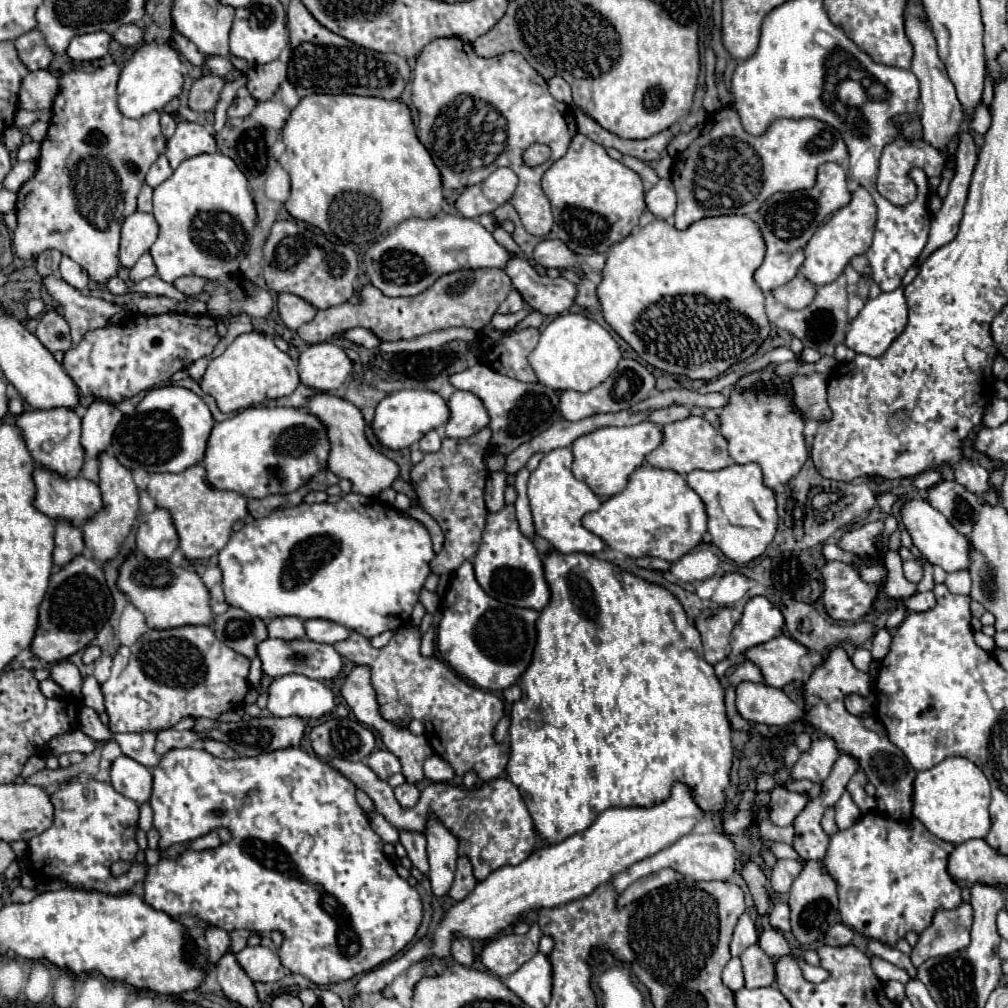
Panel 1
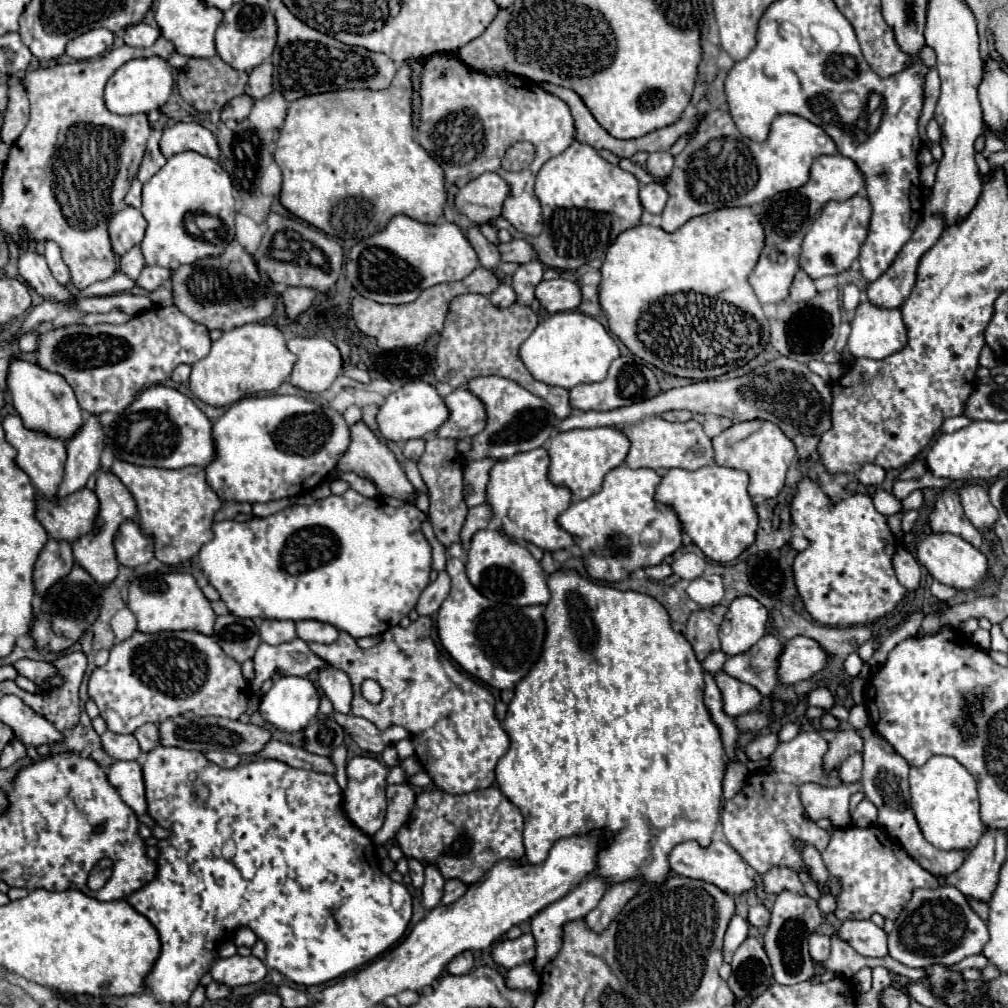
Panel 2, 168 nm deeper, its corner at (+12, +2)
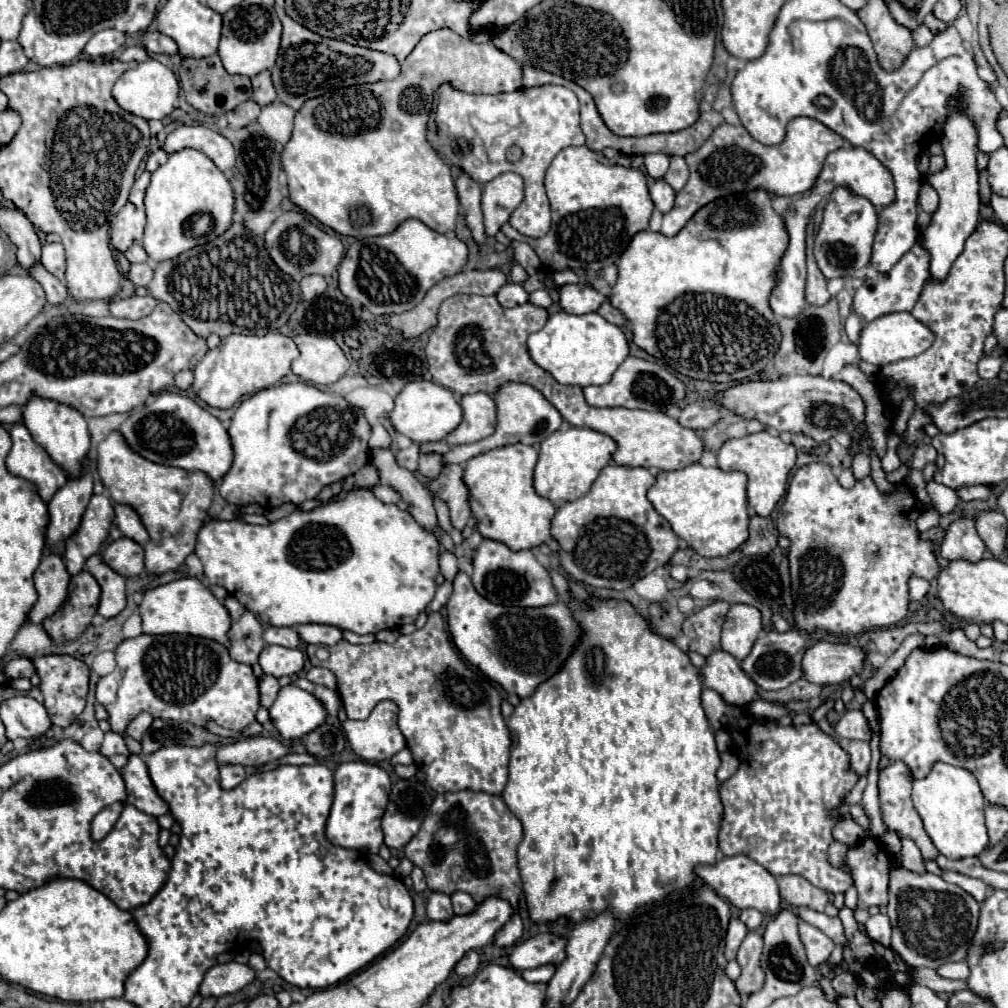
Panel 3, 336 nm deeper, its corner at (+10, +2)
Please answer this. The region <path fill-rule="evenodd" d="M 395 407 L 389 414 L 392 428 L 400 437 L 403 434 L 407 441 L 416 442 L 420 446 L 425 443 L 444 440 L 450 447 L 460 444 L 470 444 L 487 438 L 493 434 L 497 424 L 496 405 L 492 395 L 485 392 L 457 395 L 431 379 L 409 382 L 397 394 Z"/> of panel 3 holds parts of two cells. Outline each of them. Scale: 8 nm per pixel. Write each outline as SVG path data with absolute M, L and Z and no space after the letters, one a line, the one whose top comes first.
M431 379L409 382L397 394L394 404L395 407L389 414L392 428L398 432L400 437L405 434L409 438L407 441L416 442L420 446L444 440L459 426L463 416L457 395L452 390L432 382Z
M485 392L459 396L462 419L459 426L445 437L450 447L470 444L493 434L497 424L496 405L492 395Z

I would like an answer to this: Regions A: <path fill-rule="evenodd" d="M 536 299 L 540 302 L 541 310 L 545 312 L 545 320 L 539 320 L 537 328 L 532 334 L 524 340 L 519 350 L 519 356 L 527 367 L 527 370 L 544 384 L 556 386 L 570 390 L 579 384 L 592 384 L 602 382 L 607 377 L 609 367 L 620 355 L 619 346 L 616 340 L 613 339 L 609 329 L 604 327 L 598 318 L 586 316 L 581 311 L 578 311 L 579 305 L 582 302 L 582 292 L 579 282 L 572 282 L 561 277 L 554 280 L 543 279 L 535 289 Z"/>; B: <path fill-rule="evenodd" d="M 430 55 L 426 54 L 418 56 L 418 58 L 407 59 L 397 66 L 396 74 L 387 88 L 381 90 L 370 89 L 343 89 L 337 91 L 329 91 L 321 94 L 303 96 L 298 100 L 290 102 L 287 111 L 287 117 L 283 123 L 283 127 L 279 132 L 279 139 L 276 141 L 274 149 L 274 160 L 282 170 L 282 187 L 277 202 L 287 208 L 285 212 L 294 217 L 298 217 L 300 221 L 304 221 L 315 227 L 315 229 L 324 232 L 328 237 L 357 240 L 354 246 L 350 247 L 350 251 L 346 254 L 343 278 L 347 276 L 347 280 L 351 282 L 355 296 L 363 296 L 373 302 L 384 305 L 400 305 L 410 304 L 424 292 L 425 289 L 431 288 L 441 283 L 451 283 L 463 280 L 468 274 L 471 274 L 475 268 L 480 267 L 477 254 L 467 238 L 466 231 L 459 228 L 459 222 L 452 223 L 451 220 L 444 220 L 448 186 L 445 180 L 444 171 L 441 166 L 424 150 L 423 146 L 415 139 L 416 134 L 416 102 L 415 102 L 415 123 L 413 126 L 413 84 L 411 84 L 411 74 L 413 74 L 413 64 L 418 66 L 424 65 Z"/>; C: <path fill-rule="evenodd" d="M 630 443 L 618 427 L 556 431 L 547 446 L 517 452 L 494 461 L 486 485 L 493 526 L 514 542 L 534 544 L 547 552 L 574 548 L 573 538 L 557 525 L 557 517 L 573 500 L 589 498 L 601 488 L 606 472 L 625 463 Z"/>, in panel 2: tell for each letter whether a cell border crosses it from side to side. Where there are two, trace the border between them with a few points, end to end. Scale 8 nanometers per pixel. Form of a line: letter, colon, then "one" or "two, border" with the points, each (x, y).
A: two, border (576, 310), (557, 311), (547, 315)
B: two, border (443, 221), (424, 223), (408, 215), (398, 214), (384, 228), (357, 241)
C: two, border (546, 446), (545, 449), (549, 458), (546, 476), (554, 485), (563, 486), (573, 499)

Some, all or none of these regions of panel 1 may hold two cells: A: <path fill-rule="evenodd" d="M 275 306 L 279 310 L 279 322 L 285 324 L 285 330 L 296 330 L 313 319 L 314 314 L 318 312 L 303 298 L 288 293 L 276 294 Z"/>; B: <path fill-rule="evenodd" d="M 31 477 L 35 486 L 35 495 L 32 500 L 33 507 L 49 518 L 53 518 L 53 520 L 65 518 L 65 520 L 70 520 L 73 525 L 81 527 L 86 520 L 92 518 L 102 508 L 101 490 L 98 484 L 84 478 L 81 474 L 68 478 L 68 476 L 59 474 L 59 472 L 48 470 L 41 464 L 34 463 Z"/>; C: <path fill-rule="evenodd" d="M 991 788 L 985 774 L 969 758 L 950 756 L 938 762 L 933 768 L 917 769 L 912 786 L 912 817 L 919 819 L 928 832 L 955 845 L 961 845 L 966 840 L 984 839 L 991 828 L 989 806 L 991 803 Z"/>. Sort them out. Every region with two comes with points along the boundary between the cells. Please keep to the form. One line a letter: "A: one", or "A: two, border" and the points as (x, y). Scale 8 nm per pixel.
A: one
B: one
C: one

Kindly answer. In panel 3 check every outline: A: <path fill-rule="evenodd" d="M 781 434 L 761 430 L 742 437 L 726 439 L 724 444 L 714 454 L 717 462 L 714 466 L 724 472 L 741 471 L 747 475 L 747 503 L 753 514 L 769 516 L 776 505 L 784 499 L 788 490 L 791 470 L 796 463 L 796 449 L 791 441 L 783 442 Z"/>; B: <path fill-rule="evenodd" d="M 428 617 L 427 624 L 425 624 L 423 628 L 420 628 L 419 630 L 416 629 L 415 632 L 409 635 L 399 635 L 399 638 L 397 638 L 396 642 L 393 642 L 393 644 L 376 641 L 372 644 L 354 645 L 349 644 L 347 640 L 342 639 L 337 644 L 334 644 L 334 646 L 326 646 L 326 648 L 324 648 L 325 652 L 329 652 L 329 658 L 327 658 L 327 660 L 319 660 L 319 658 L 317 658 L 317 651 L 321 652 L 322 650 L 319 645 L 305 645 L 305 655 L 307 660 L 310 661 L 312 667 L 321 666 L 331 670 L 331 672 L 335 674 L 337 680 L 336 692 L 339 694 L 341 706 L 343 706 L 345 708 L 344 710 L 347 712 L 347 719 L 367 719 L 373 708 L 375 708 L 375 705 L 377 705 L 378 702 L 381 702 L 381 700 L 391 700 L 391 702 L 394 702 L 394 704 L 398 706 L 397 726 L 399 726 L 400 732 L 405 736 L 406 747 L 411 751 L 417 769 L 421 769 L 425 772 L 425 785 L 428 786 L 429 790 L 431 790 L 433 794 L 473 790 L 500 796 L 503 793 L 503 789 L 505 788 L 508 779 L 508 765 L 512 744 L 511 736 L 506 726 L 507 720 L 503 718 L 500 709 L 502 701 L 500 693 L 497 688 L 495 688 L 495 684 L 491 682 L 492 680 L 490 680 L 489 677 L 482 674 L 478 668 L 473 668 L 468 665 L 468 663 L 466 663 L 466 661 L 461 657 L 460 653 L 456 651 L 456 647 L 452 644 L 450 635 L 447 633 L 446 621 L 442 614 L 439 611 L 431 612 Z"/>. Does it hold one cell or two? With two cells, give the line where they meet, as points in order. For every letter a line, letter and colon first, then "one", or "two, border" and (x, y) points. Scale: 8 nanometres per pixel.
A: one
B: one

